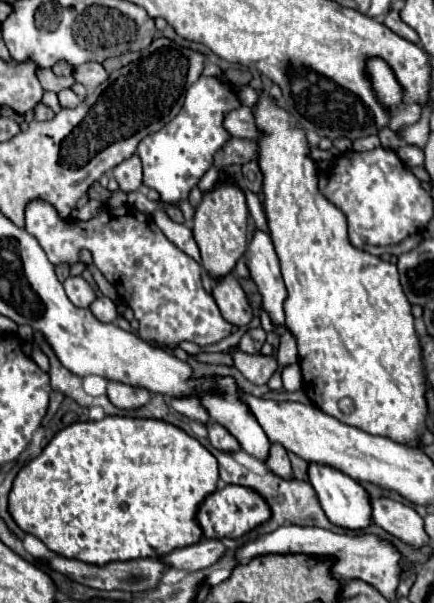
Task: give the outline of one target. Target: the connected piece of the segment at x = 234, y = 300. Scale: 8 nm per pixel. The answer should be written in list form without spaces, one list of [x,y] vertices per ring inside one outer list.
[[[232,274],[222,280],[216,280],[212,296],[226,322],[230,322],[234,326],[246,326],[252,322],[252,318],[254,318],[252,308],[244,296],[240,284],[236,282],[236,278]]]

